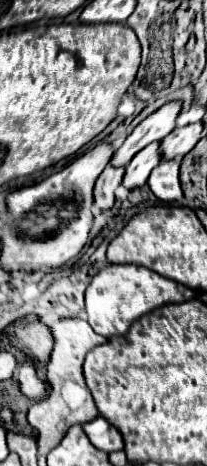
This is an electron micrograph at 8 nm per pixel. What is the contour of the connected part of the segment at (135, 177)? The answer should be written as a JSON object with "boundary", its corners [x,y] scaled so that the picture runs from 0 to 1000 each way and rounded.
{"boundary":[[[773,305],[705,313],[705,318],[696,318],[686,326],[667,326],[667,330],[628,343],[628,352],[609,356],[609,373],[599,373],[599,391],[589,391],[589,395],[599,395],[618,408],[638,408],[638,403],[657,403],[657,399],[686,399],[686,395],[715,386],[725,369],[763,356],[773,343],[783,343]]]}

